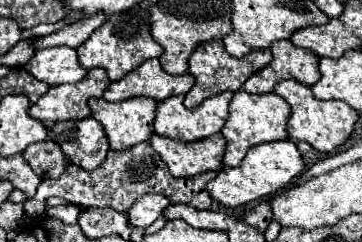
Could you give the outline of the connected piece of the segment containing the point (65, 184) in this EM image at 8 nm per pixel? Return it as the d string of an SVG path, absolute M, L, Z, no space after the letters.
M140 142L122 152L110 150L106 160L94 170L82 170L76 164L70 164L58 180L42 180L42 184L38 186L38 192L26 200L24 210L28 216L40 216L46 200L52 196L58 196L58 198L64 198L78 206L84 206L84 208L108 206L118 212L126 212L134 204L134 200L146 192L162 194L170 200L170 204L188 204L198 210L208 210L212 204L212 198L206 192L206 184L214 178L216 178L216 172L198 174L194 178L174 178L174 176L170 176L168 168L162 162L162 158L158 156L158 152L148 142Z

